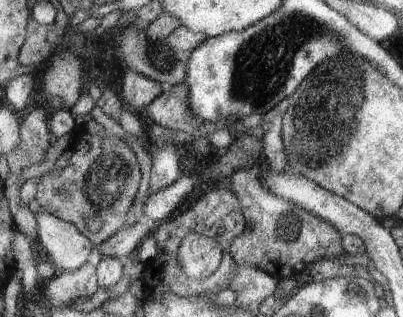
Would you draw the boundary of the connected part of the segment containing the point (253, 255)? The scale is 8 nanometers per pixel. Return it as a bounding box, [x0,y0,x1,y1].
[230,168,345,280]

